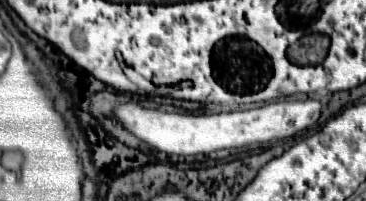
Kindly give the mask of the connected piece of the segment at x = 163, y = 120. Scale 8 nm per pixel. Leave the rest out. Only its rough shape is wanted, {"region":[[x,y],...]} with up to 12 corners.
{"region":[[317,100],[181,116],[117,108],[119,122],[167,154],[289,138],[319,120]]}

